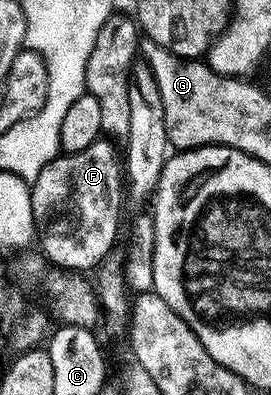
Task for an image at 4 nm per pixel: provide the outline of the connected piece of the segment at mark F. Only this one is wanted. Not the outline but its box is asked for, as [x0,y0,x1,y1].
[30,138,124,274]

